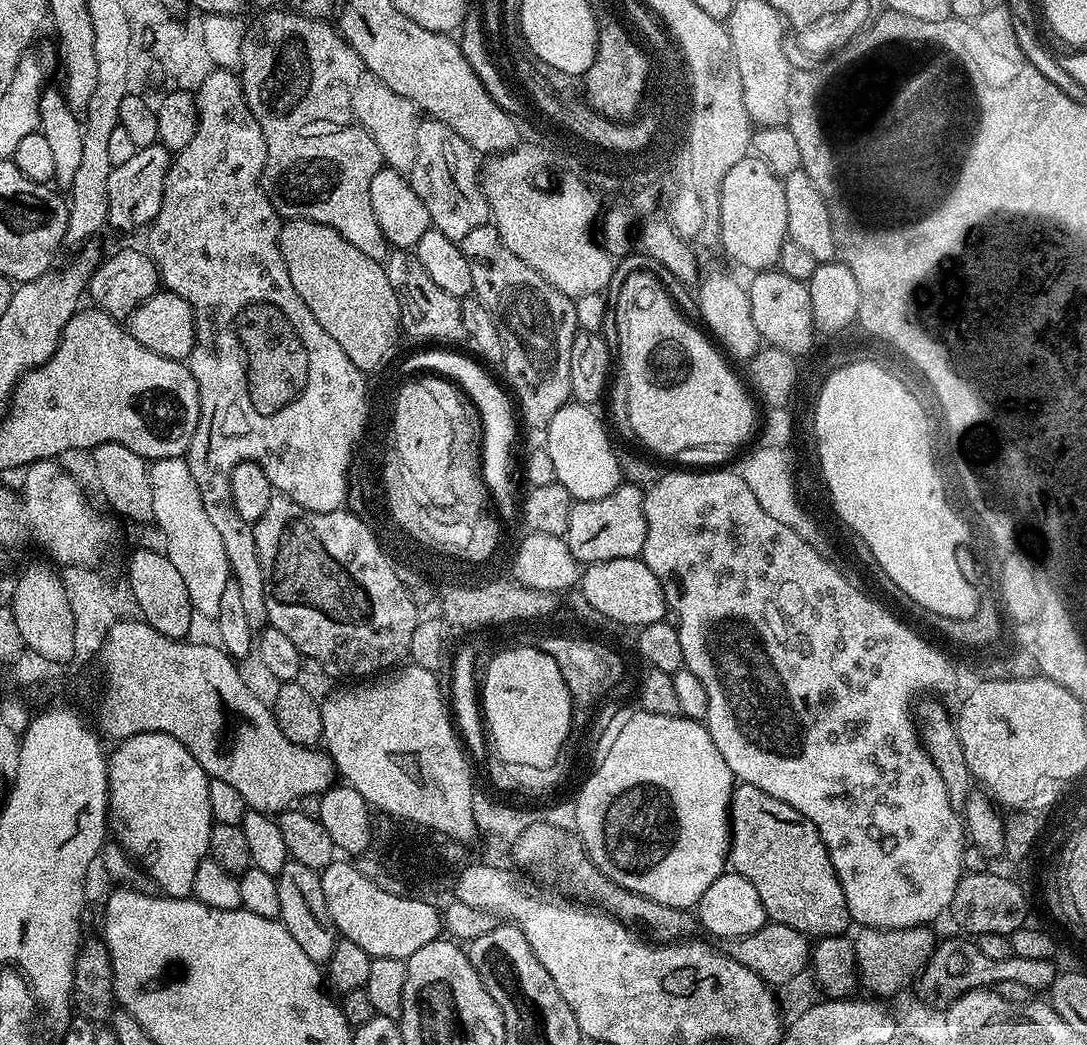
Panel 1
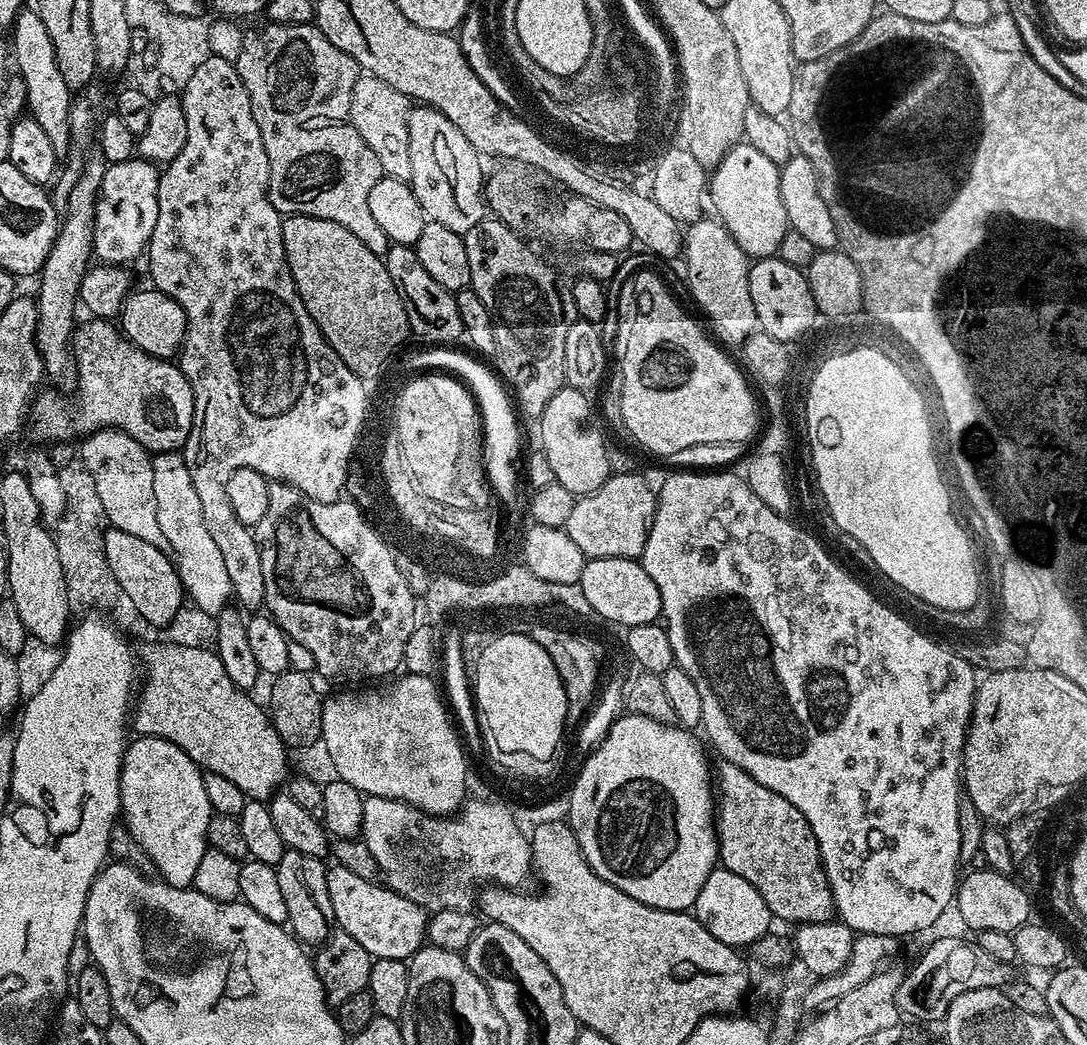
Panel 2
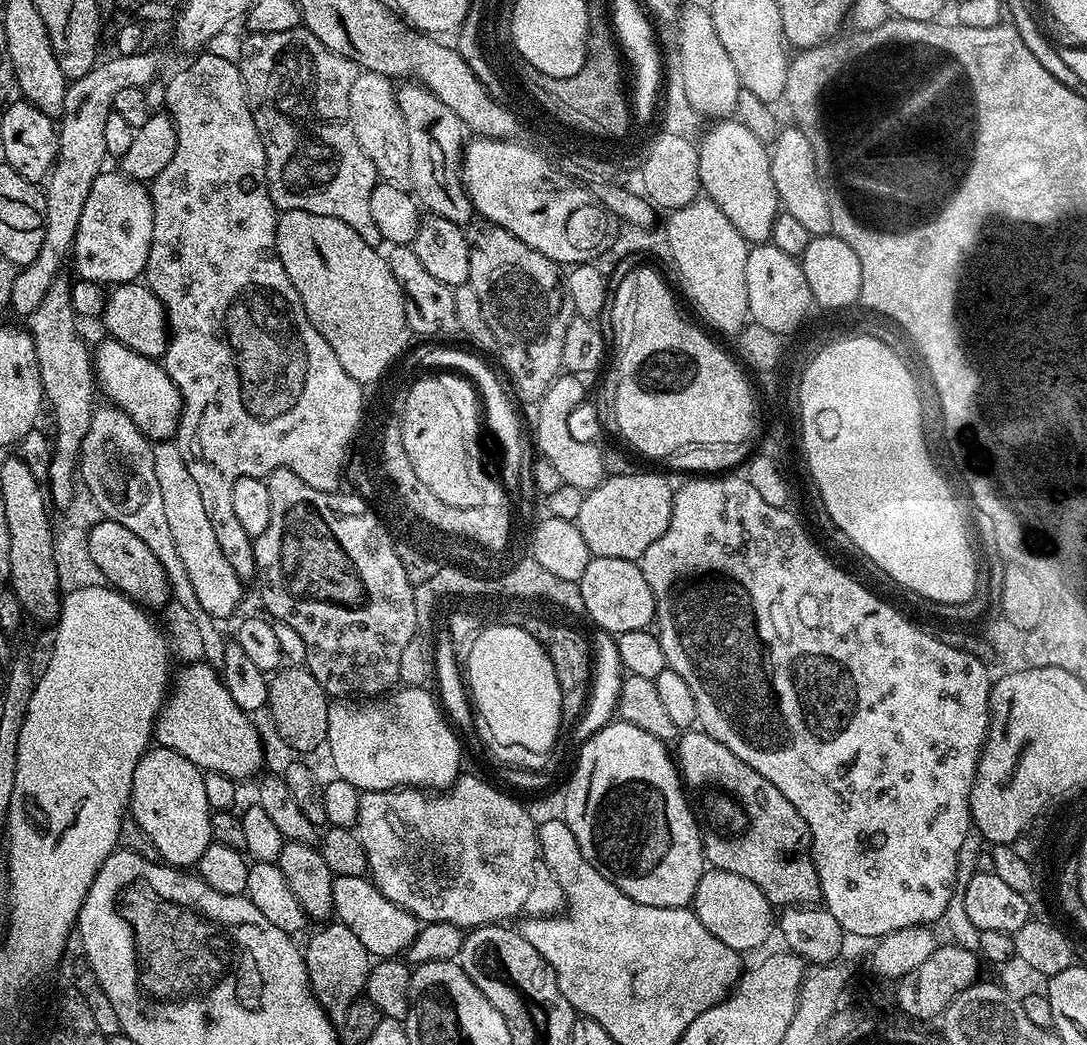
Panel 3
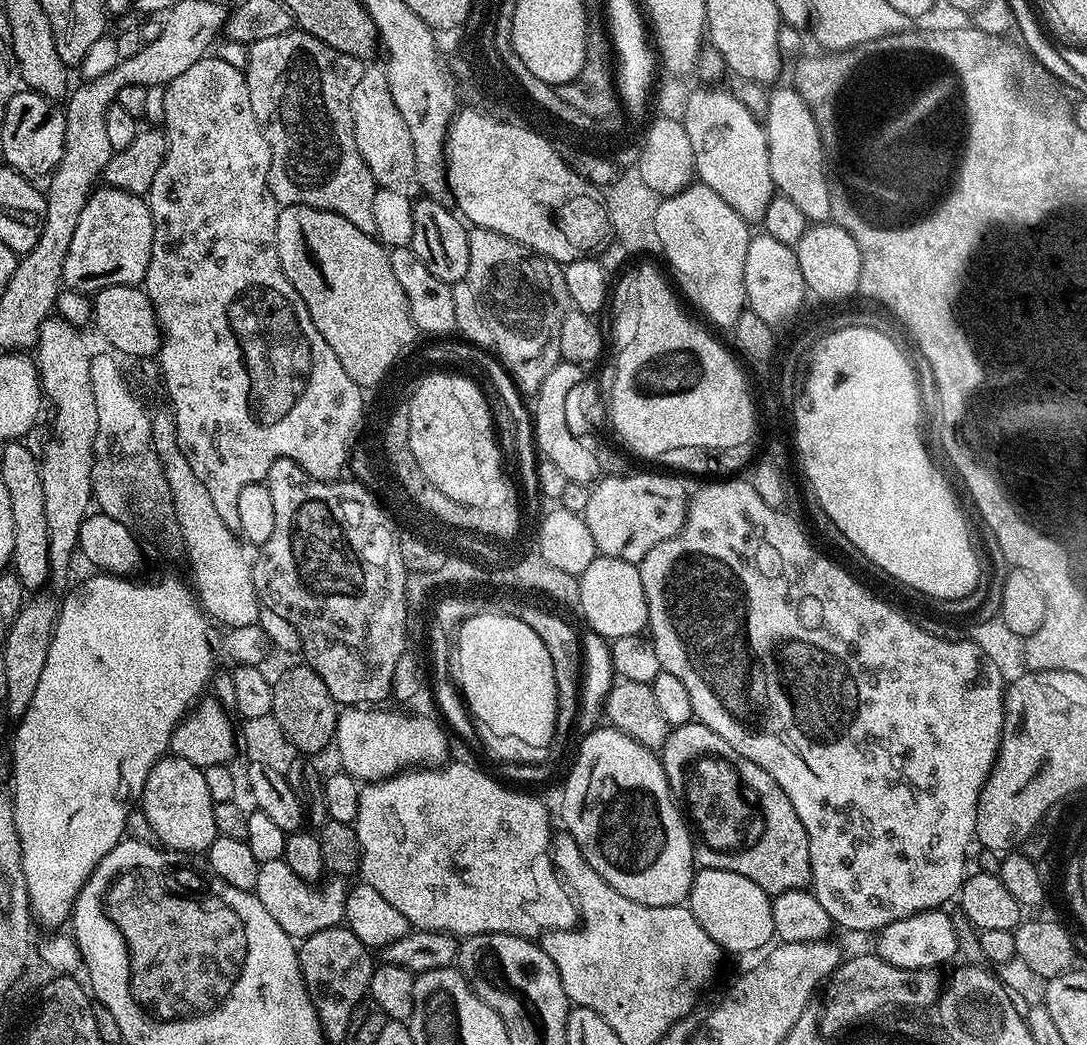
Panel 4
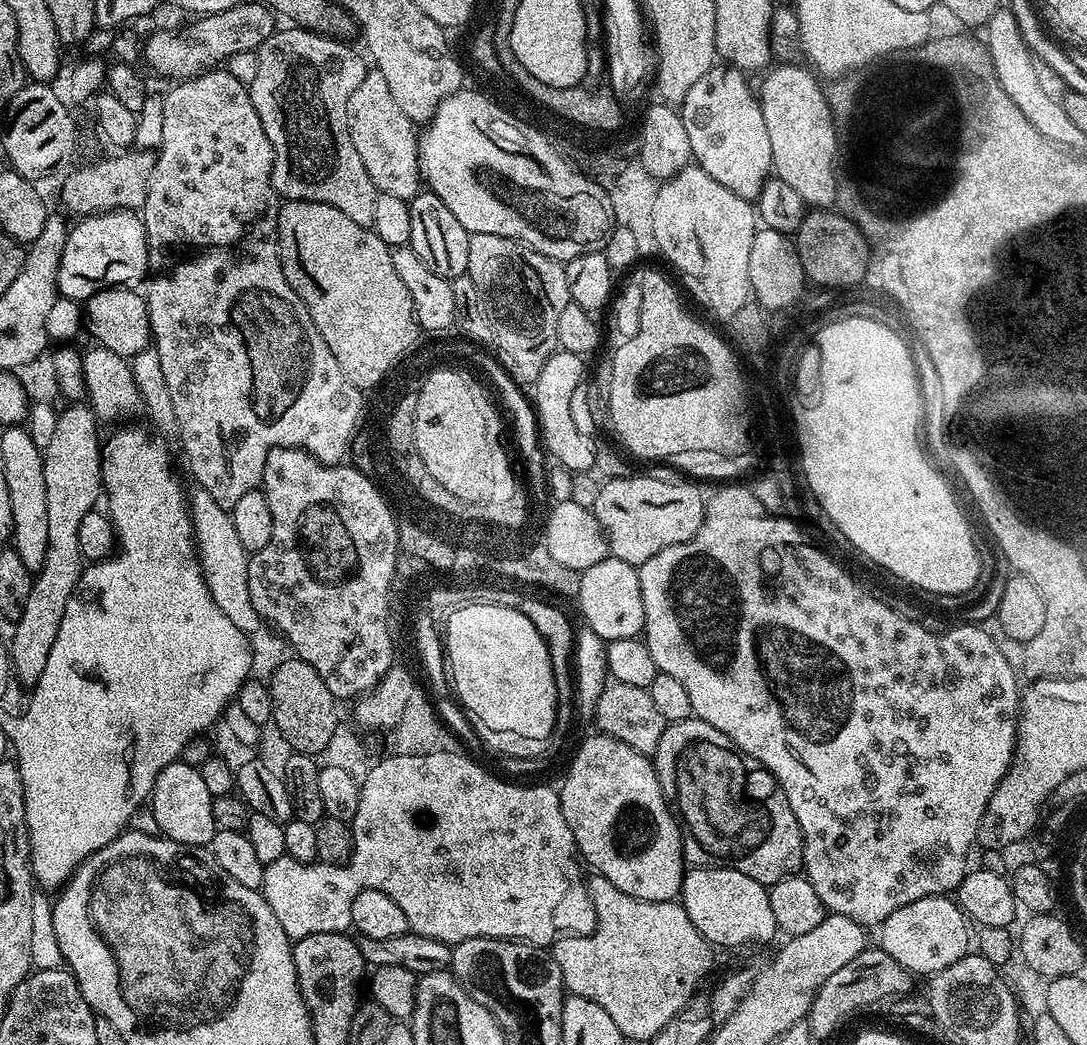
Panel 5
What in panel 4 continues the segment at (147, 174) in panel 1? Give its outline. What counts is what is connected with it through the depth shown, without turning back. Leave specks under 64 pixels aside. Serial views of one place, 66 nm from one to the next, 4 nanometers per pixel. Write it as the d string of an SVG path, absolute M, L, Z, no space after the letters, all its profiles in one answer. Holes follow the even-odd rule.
M107 186L97 187L82 210L82 218L78 218L78 227L74 229L74 238L66 254L66 266L62 266L63 287L75 292L95 294L106 286L143 285L144 275L150 266L153 238L152 215L144 196Z

